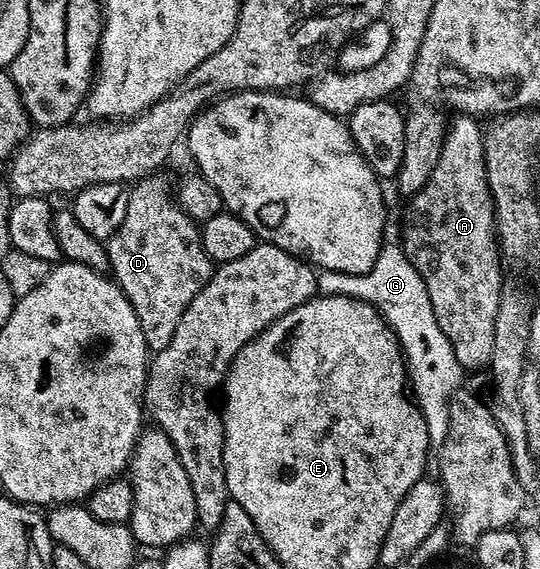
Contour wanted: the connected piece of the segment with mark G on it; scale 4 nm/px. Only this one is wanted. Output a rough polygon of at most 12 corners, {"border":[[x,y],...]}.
{"border":[[400,243],[363,274],[318,271],[367,302],[401,344],[430,445],[445,447],[463,369]]}

